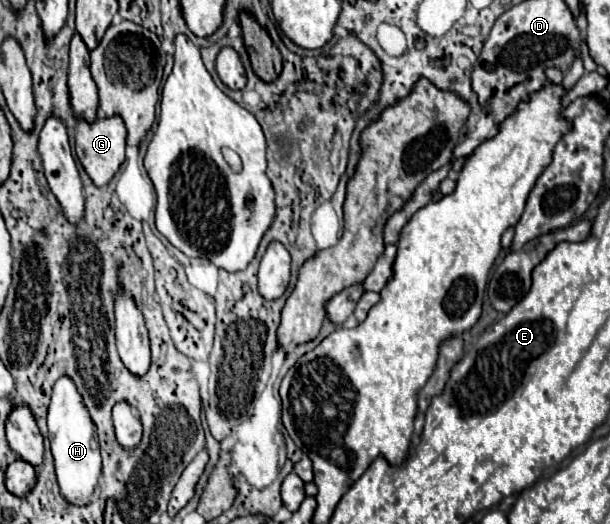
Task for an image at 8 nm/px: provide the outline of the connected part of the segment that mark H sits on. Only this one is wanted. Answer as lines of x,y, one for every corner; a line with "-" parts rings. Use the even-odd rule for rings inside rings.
61,376
53,386
47,426
49,426
51,452
55,458
57,482
61,486
63,496
67,498
67,502
87,504
97,488
97,480
101,474
101,452
99,452
97,428
83,404
81,394
77,392
75,382
69,376

